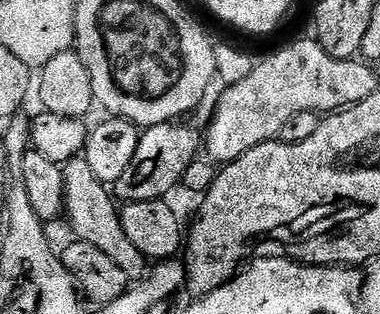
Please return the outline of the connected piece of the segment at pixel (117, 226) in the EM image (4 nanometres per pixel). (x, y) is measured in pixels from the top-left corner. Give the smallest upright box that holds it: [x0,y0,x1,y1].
[62,158,146,281]

